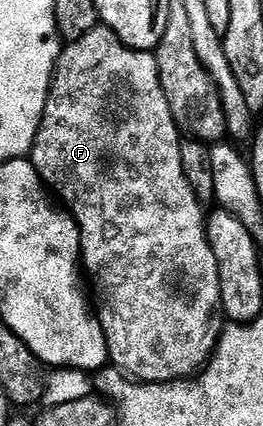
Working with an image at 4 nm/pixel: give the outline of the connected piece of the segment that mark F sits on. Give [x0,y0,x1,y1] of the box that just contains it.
[31,24,221,384]

